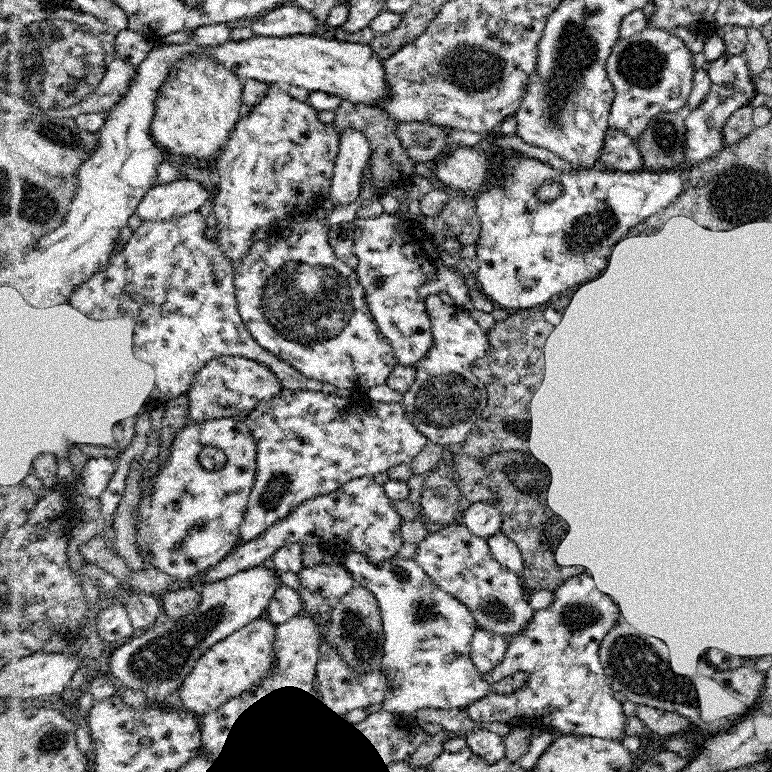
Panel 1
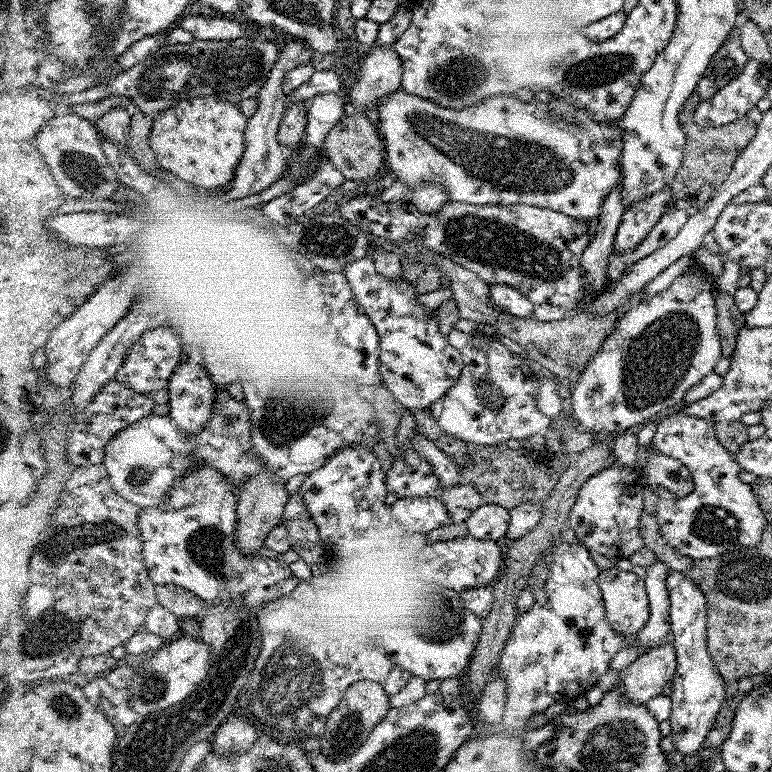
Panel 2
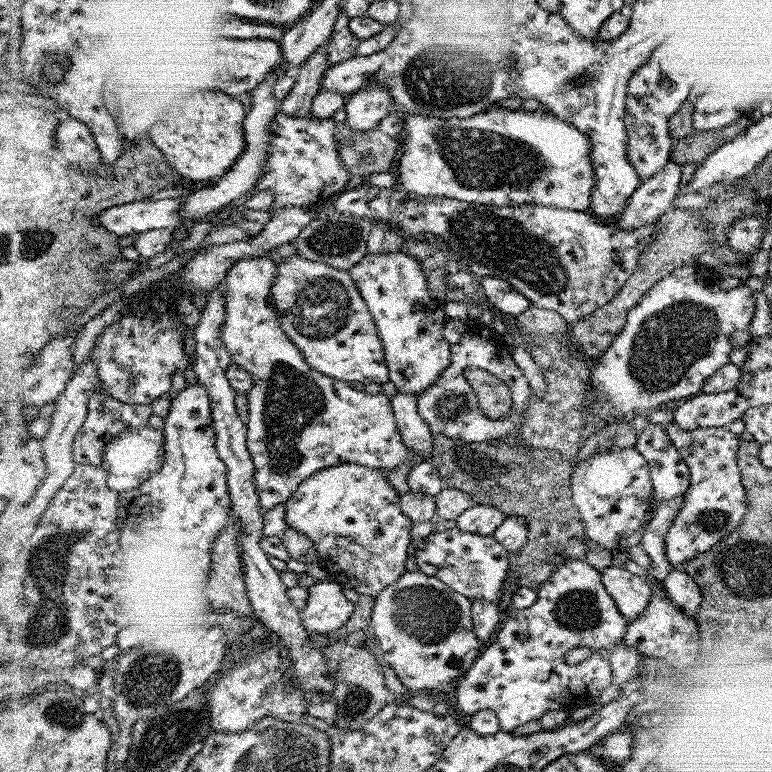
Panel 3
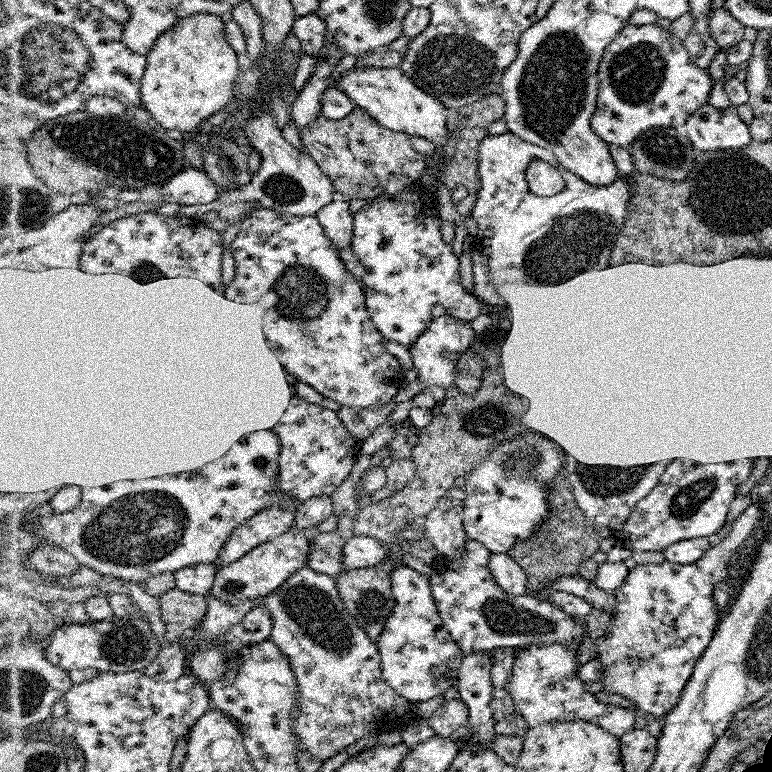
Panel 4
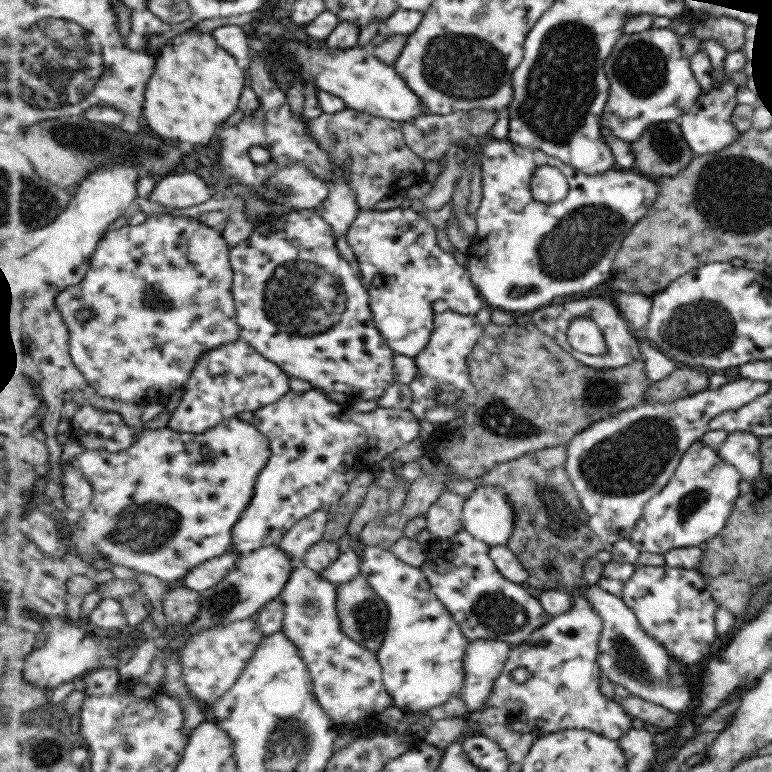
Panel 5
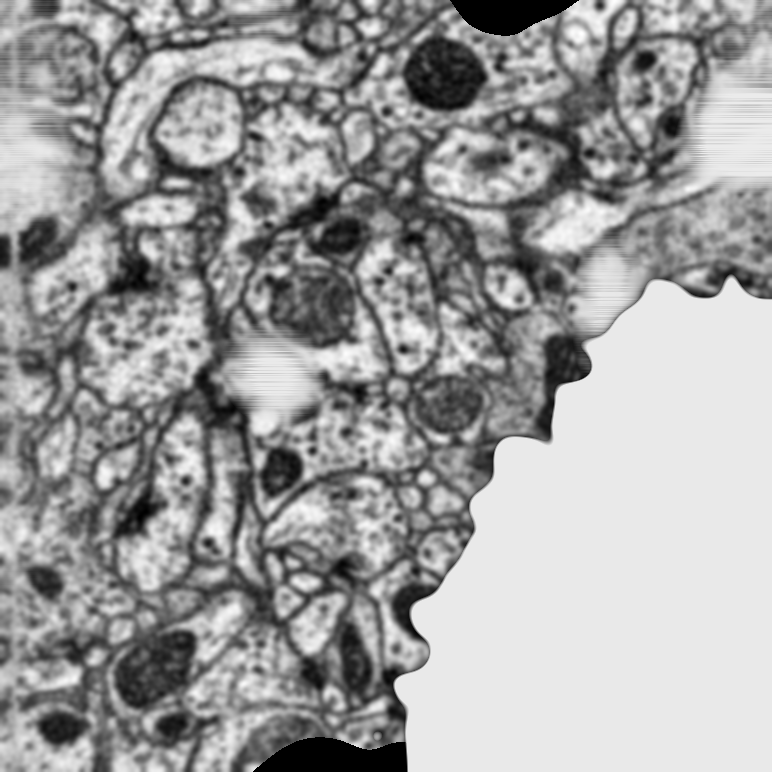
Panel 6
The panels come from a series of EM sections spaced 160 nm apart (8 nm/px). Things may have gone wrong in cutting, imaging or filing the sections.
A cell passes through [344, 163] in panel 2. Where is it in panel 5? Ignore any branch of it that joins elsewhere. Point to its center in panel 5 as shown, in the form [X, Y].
[431, 135]

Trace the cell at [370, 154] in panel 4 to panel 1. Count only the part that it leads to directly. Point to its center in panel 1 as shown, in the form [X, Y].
[391, 167]

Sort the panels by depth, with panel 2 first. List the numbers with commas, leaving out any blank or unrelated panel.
2, 3, 6, 1, 5, 4

